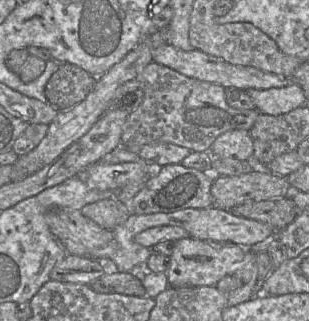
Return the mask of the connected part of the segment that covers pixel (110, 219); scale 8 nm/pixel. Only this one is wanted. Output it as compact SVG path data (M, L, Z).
M103 199L85 205L81 213L100 227L112 231L132 214L129 206L116 199Z

